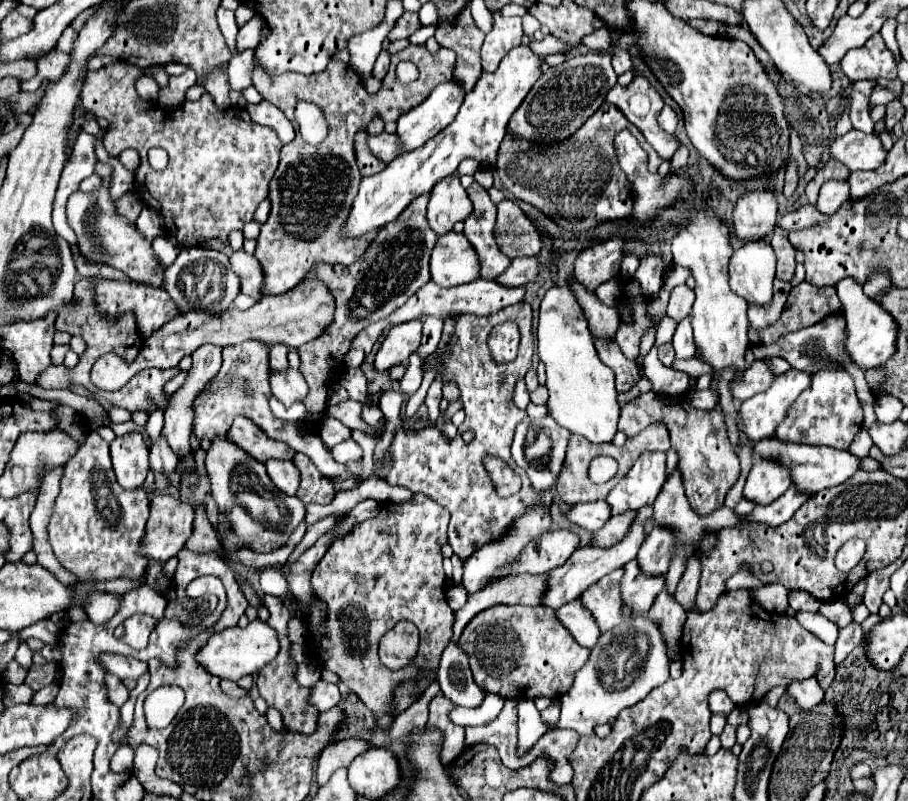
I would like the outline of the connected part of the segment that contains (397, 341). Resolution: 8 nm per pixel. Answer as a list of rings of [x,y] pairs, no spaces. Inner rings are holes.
[[[407,321],[391,327],[375,355],[375,371],[383,373],[395,365],[405,363],[407,357],[419,347],[419,341],[421,321]]]

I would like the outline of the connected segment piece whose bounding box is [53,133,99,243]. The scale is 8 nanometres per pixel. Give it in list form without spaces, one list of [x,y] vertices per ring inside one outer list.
[[[79,133],[77,143],[73,145],[71,159],[67,161],[67,165],[61,173],[61,179],[59,179],[59,187],[57,187],[57,195],[55,195],[55,207],[53,207],[53,225],[61,235],[65,235],[65,239],[69,243],[77,243],[77,237],[67,225],[65,203],[67,203],[67,197],[79,189],[79,183],[83,179],[87,179],[89,175],[93,175],[95,165],[97,165],[97,155],[95,155],[95,143],[97,141],[99,141],[99,137],[95,137],[95,135]]]

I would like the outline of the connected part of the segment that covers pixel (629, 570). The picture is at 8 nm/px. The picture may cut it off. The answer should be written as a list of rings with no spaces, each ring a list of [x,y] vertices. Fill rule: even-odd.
[[[637,559],[629,561],[623,569],[625,569],[625,579],[621,591],[625,591],[625,611],[629,611],[629,615],[645,615],[653,605],[655,597],[661,593],[665,577],[645,575]]]

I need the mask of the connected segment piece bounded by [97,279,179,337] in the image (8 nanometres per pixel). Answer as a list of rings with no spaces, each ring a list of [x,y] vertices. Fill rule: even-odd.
[[[101,279],[97,283],[97,305],[99,305],[99,311],[109,317],[125,313],[125,311],[133,311],[137,315],[137,327],[141,327],[141,335],[145,337],[149,337],[155,329],[163,327],[175,315],[179,315],[175,303],[169,301],[169,295],[163,289],[151,289],[151,287],[143,287],[135,283],[109,281],[109,279]]]

